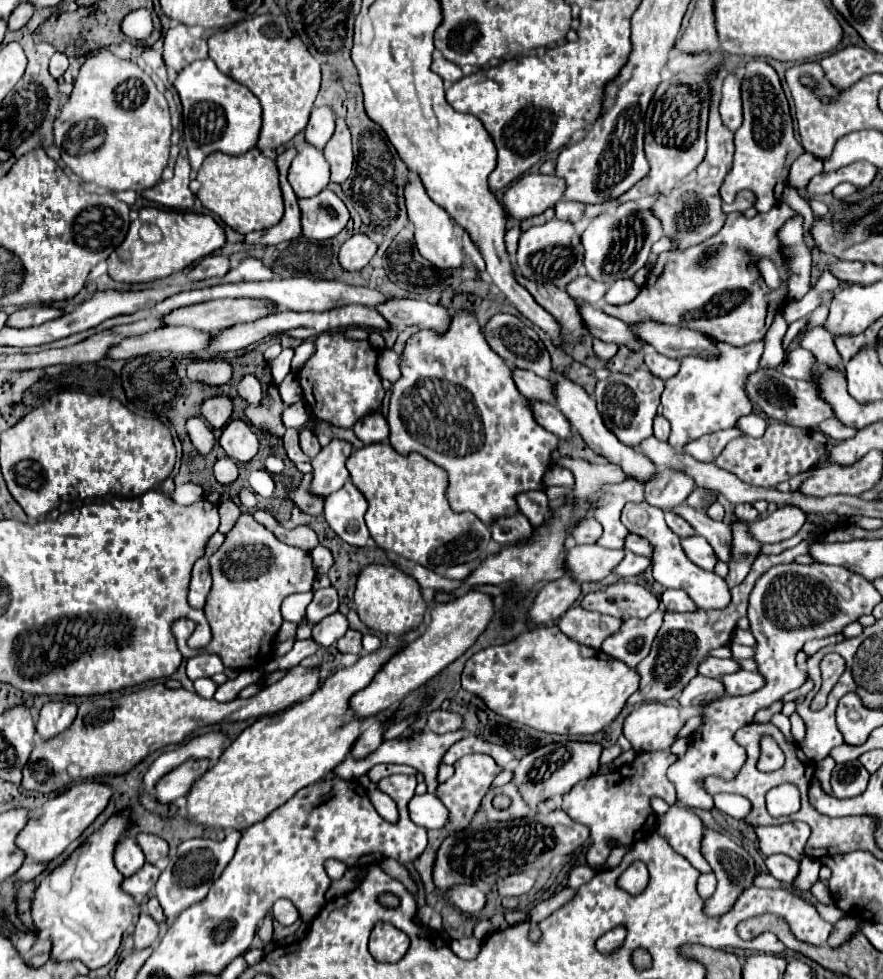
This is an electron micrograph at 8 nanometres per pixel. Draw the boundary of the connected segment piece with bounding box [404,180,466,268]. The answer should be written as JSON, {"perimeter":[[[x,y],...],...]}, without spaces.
{"perimeter":[[[410,180],[404,186],[404,200],[406,200],[406,210],[408,210],[408,220],[414,226],[414,242],[416,242],[418,252],[438,268],[464,266],[466,254],[462,250],[462,244],[454,238],[454,226],[448,212],[444,212],[444,208],[440,208],[436,202],[430,200],[420,180]]]}

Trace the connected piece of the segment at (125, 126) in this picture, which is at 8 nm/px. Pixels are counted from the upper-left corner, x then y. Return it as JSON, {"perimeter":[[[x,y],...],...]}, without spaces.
{"perimeter":[[[96,54],[86,58],[74,80],[74,90],[68,102],[62,106],[58,118],[54,120],[54,144],[60,150],[64,164],[84,182],[108,188],[112,192],[134,190],[142,192],[152,188],[166,168],[170,154],[170,110],[164,94],[146,76],[138,64],[130,60],[118,60],[118,56]]]}

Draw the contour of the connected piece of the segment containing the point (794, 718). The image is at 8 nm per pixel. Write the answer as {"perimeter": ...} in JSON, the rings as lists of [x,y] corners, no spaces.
{"perimeter":[[[792,714],[790,716],[790,724],[792,724],[792,736],[794,736],[794,740],[802,742],[804,740],[804,732],[806,732],[802,718],[798,714]]]}

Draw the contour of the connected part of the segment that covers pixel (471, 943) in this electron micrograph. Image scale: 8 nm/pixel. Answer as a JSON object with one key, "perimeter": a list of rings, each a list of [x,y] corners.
{"perimeter":[[[460,938],[450,942],[452,952],[462,960],[474,960],[480,952],[480,942],[476,938]]]}

